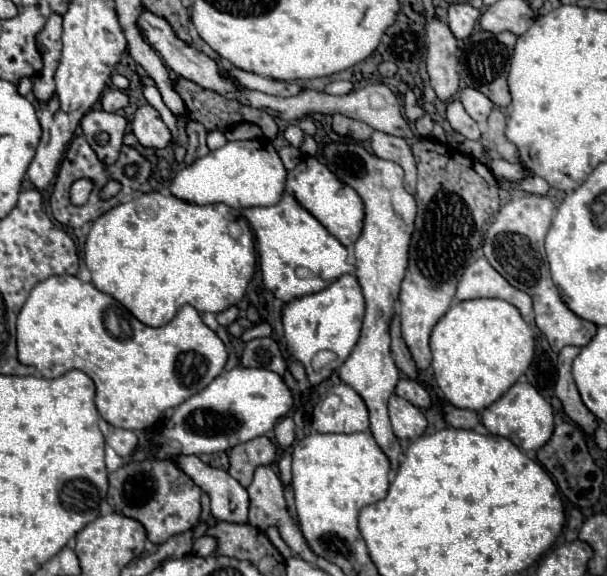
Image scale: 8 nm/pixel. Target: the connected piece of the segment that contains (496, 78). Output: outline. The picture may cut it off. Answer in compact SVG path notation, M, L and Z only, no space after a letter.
M475 31L463 41L461 49L461 61L459 61L459 77L467 83L467 87L473 87L481 91L485 97L489 97L497 107L507 107L511 103L511 95L507 89L507 75L509 75L509 61L515 49L517 37L513 33L485 33Z

